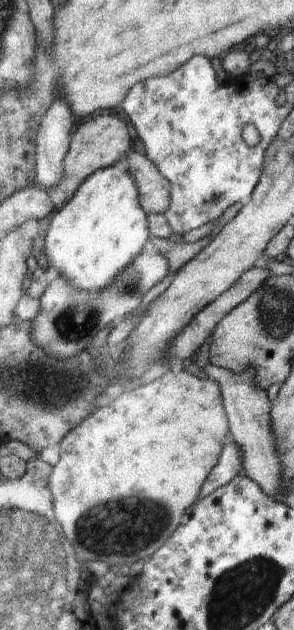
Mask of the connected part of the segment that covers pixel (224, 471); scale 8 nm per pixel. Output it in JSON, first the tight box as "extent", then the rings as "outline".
{"extent":[198,440,242,499],"outline":[[[234,440],[226,443],[225,450],[221,452],[221,459],[217,460],[208,480],[203,484],[198,499],[203,499],[211,492],[218,490],[225,484],[228,484],[234,478],[235,474],[242,472],[242,458],[240,448]]]}

